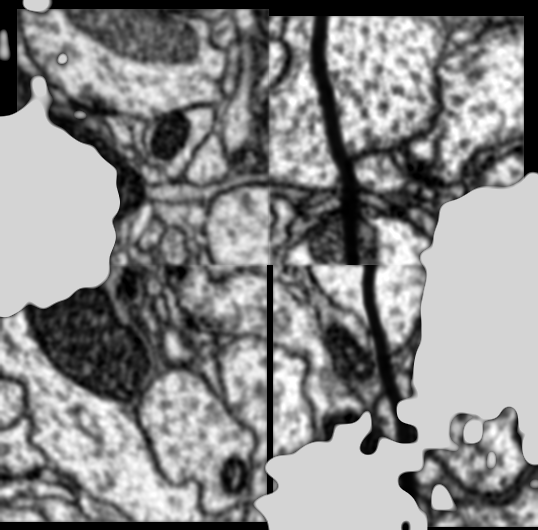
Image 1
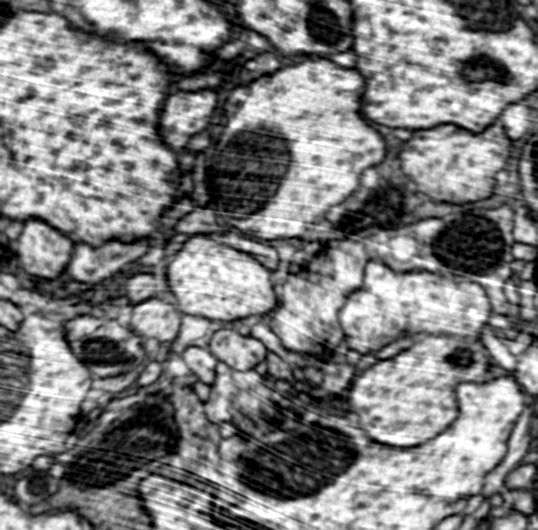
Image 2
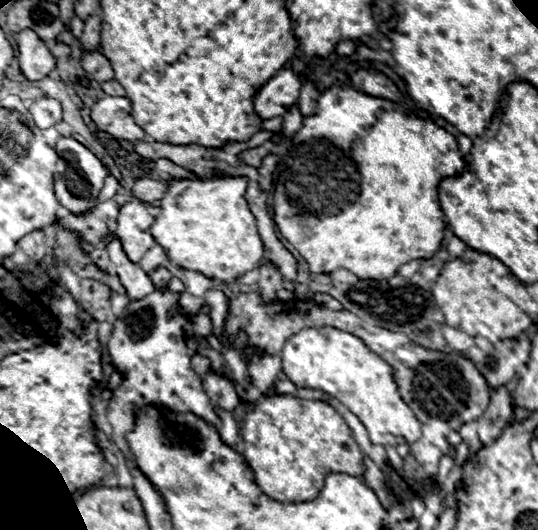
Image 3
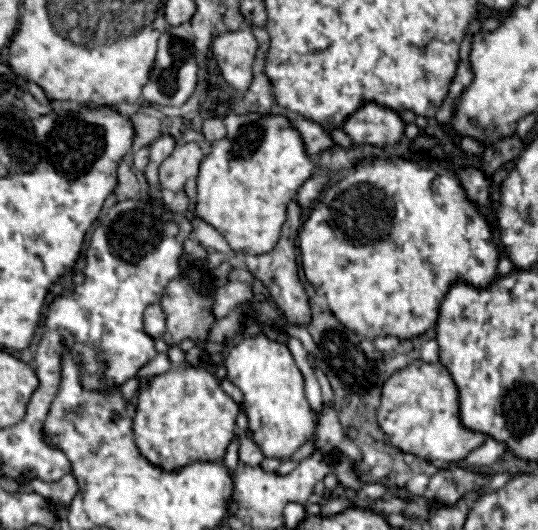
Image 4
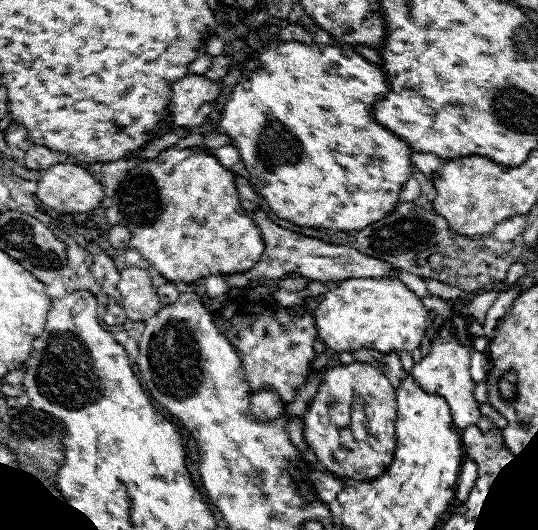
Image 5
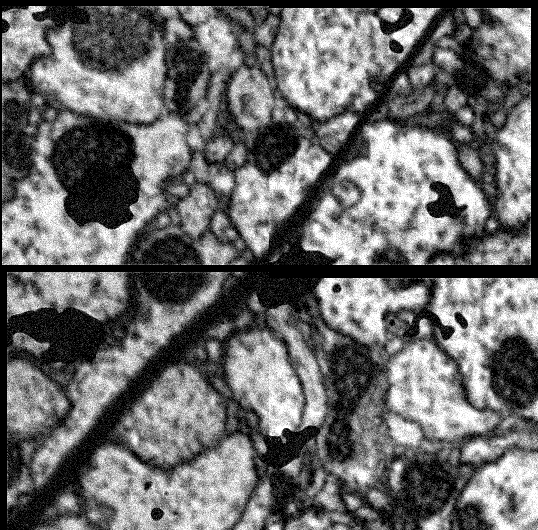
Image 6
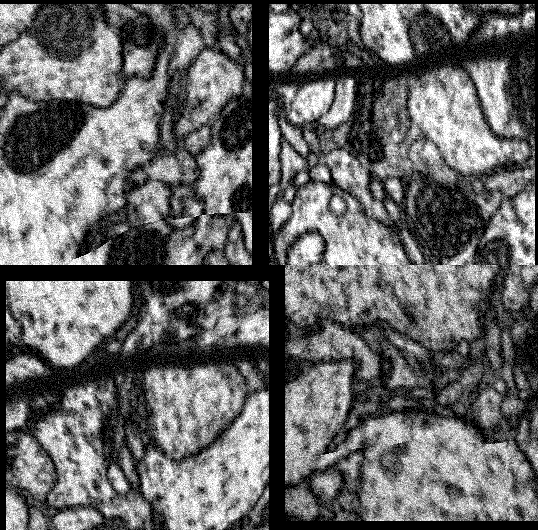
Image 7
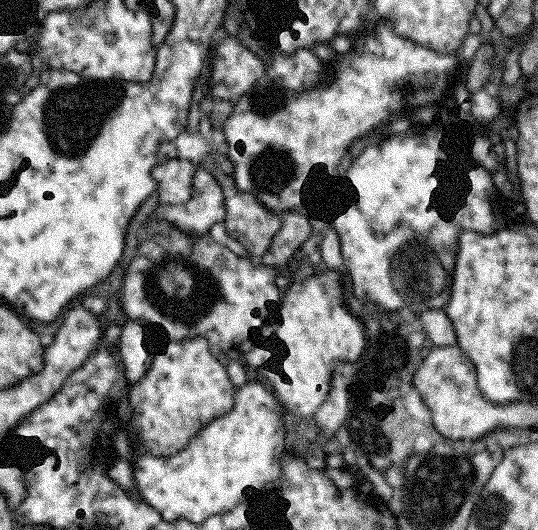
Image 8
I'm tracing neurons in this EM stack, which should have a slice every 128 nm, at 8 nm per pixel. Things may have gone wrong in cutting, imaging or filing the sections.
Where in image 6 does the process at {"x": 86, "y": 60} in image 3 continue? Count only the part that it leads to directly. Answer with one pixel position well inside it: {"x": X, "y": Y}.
{"x": 268, "y": 61}

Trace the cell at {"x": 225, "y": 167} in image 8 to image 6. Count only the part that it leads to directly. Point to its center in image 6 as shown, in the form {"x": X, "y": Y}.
{"x": 220, "y": 225}

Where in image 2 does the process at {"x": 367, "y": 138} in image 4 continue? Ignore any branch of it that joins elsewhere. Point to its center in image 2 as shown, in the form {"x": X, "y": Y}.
{"x": 184, "y": 114}

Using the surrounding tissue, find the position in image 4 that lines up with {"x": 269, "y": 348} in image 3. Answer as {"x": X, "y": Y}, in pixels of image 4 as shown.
{"x": 222, "y": 337}

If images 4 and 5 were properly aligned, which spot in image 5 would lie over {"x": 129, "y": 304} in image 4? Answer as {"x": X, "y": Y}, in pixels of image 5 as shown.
{"x": 230, "y": 413}

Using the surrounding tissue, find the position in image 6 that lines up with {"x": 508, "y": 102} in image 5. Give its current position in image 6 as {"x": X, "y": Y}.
{"x": 515, "y": 373}

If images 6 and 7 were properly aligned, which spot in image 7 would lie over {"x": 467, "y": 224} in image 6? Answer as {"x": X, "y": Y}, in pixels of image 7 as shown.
{"x": 499, "y": 14}

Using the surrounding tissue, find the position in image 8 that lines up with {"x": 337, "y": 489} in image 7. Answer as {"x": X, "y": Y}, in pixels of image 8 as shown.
{"x": 310, "y": 232}

